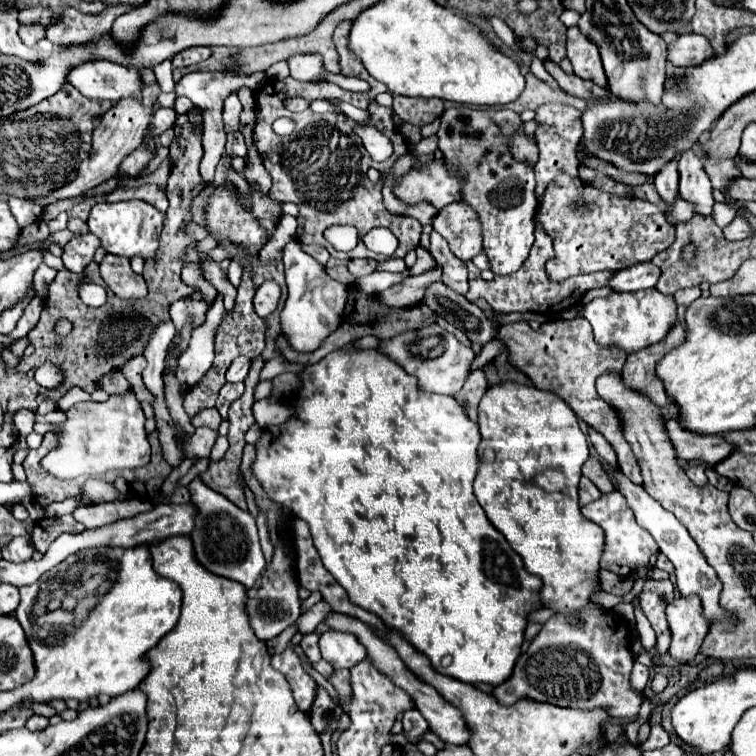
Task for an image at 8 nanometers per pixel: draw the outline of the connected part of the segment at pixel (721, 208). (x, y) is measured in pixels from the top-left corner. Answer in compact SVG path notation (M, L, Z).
M714 203L714 217L718 219L720 227L726 227L732 219L734 219L734 207L730 207L728 203Z

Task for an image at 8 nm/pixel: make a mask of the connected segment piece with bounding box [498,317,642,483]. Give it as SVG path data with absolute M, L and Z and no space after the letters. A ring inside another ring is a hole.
M582 317L568 319L568 321L548 321L544 323L538 331L530 329L526 321L520 323L510 323L502 325L498 331L498 337L504 339L508 351L510 351L510 361L516 365L520 371L524 371L538 389L556 393L562 397L574 413L584 419L588 425L598 429L614 447L618 455L618 465L620 471L634 483L642 483L640 477L640 465L638 459L634 457L630 443L626 443L624 433L622 433L622 421L620 413L606 403L598 391L596 391L596 379L608 371L614 371L620 375L626 355L618 353L618 349L602 349L600 345L594 343L590 323Z

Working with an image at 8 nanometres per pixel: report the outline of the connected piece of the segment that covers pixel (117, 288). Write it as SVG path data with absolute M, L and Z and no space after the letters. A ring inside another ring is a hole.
M106 255L100 263L100 275L120 299L142 299L148 293L144 277L132 271L130 259L126 257Z

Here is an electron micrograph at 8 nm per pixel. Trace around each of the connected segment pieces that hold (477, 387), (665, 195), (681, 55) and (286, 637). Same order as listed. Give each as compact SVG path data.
M476 369L470 373L470 377L466 379L464 387L456 393L456 397L460 401L466 401L468 403L468 417L472 421L478 421L478 403L480 399L484 397L486 389L490 387L488 379L486 379L486 373L482 369Z
M678 159L668 161L656 175L654 185L666 205L670 205L678 193Z
M684 33L678 37L676 43L668 45L668 61L674 67L696 67L712 57L714 49L710 41L696 33Z
M293 624L284 630L280 635L269 640L266 644L268 647L268 653L270 653L271 656L282 653L282 651L289 646L289 643L291 642L291 639L295 633L296 627L295 624Z

